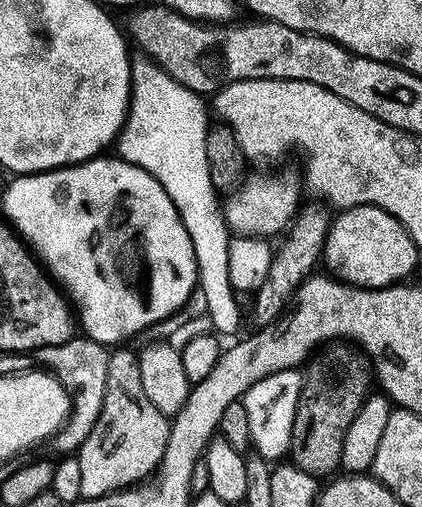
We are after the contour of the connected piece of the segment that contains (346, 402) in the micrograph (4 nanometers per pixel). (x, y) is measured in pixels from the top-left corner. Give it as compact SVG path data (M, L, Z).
M351 342L325 343L309 358L302 371L292 426L290 459L298 469L317 477L328 477L340 467L346 429L350 429L350 421L354 421L358 409L368 398L368 386L373 383L374 372L369 360Z

